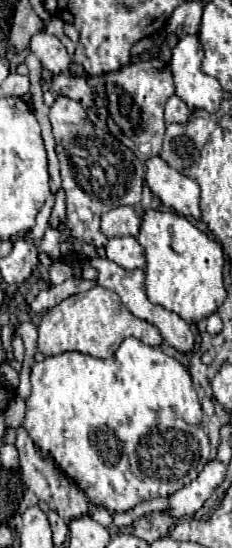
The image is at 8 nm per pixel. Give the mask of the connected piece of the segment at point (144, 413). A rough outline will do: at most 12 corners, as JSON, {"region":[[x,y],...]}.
{"region":[[125,338],[31,368],[23,426],[111,514],[209,462],[183,364]]}

